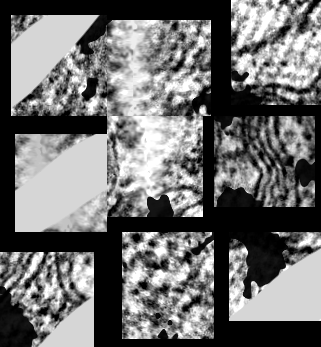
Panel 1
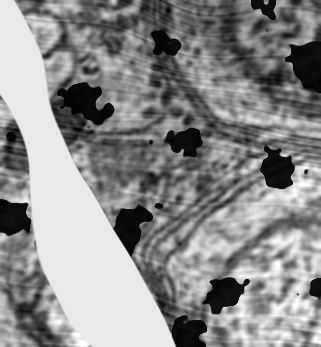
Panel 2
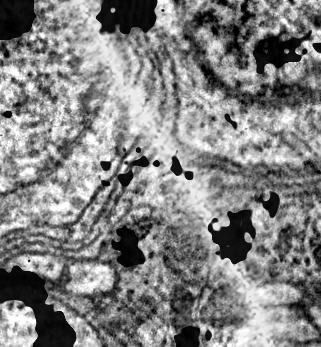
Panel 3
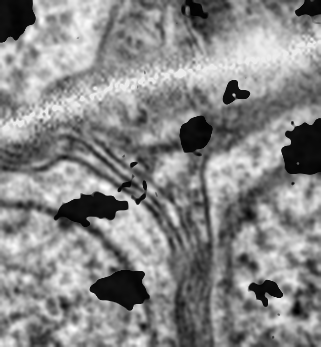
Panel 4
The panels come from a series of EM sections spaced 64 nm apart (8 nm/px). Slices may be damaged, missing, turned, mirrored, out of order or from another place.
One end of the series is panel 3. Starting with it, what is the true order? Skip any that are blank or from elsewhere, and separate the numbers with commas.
3, 1, 2, 4

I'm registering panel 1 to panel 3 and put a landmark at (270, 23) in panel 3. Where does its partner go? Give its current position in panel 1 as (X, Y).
(186, 50)

